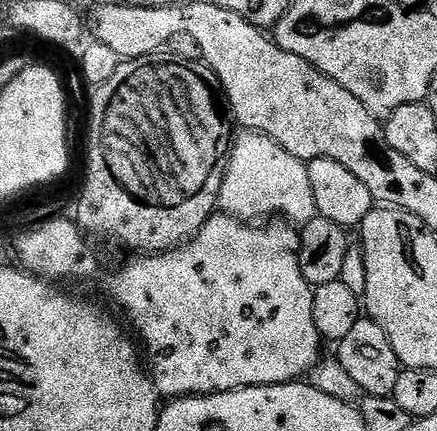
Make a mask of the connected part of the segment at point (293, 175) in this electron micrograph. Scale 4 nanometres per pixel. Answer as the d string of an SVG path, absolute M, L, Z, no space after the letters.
M246 131L239 139L237 136L233 140L220 185L218 207L221 214L243 221L281 217L291 224L305 225L318 215L306 163L292 157L292 153L285 151L276 141L256 131Z

